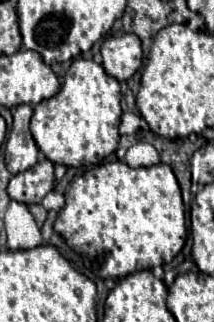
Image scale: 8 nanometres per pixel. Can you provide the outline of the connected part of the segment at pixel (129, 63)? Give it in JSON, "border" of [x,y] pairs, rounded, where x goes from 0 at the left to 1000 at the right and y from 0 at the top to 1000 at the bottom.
{"border":[[[584,102],[565,115],[500,115],[472,140],[481,214],[547,252],[593,252],[668,202],[659,134],[640,109]]]}

